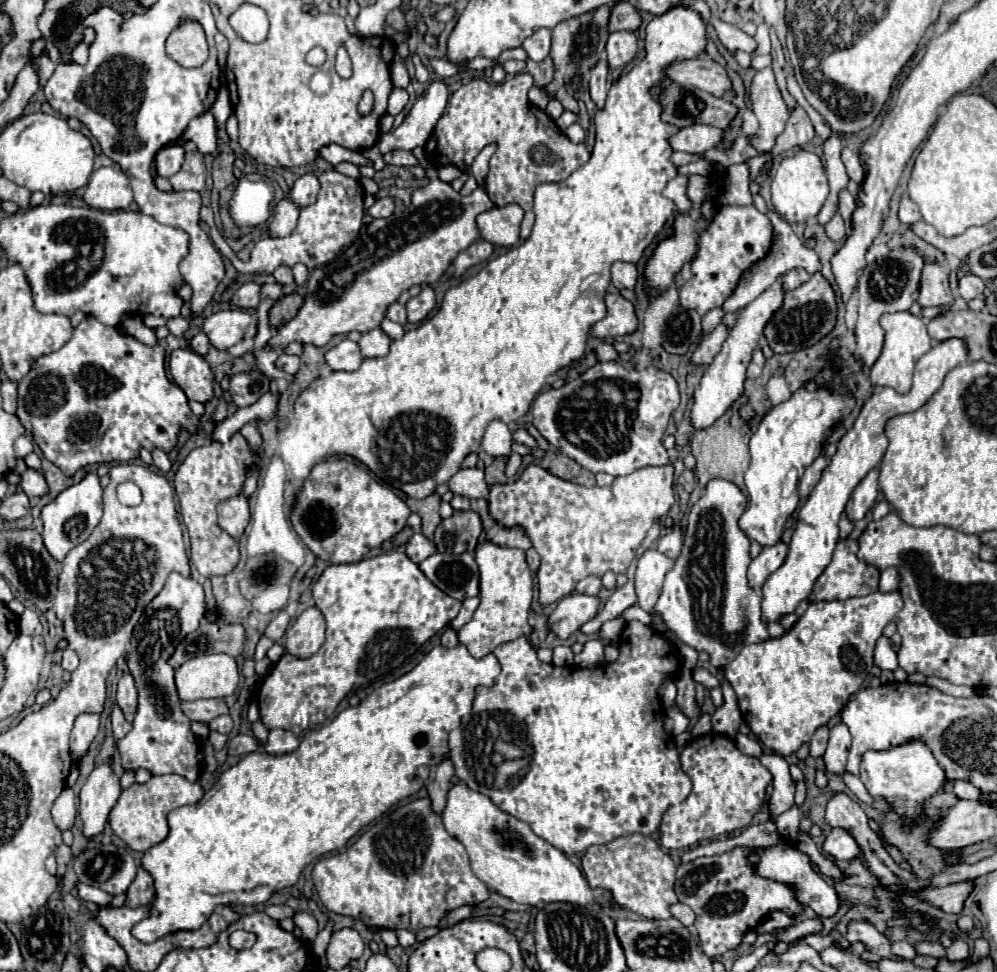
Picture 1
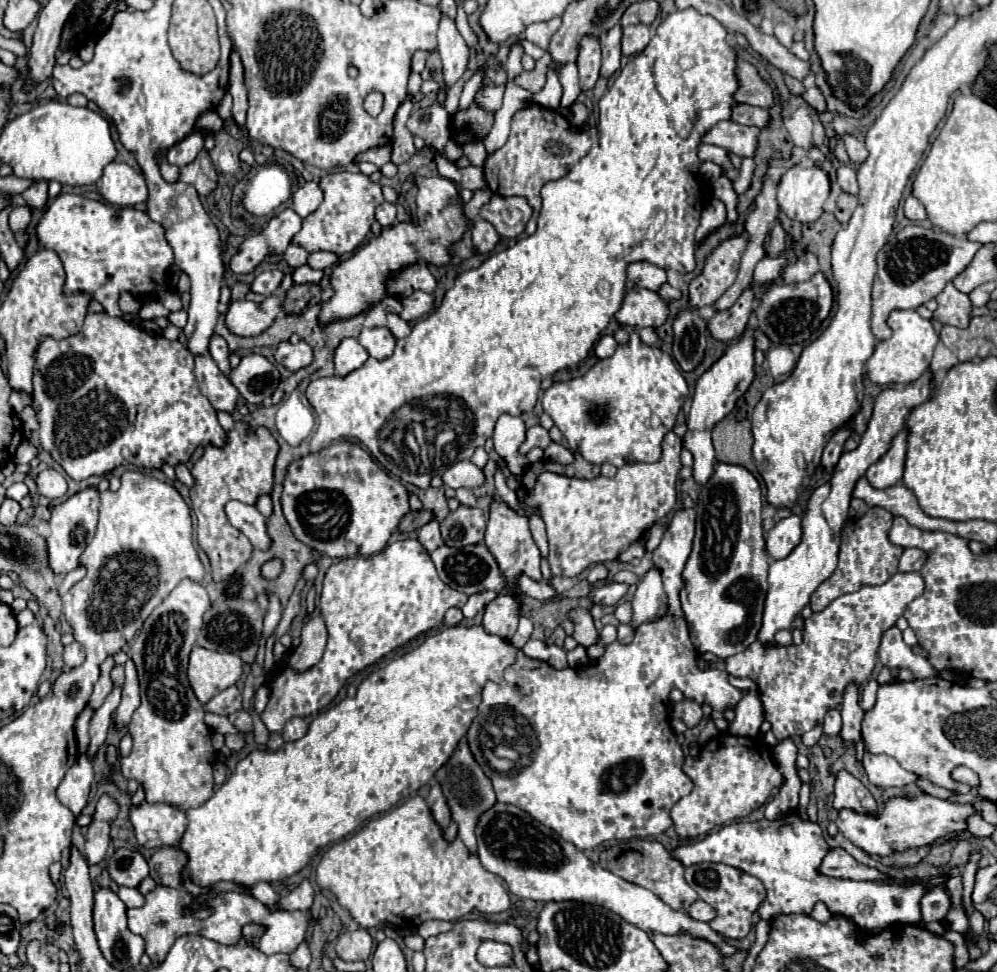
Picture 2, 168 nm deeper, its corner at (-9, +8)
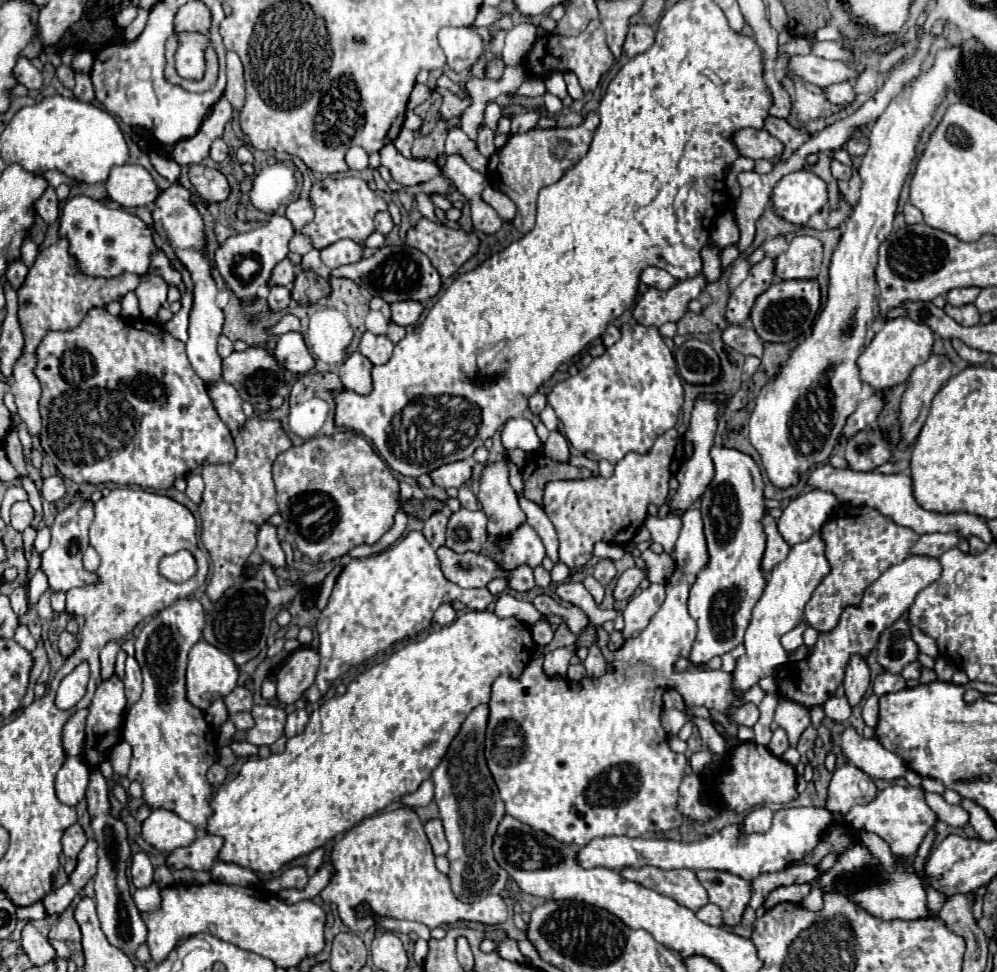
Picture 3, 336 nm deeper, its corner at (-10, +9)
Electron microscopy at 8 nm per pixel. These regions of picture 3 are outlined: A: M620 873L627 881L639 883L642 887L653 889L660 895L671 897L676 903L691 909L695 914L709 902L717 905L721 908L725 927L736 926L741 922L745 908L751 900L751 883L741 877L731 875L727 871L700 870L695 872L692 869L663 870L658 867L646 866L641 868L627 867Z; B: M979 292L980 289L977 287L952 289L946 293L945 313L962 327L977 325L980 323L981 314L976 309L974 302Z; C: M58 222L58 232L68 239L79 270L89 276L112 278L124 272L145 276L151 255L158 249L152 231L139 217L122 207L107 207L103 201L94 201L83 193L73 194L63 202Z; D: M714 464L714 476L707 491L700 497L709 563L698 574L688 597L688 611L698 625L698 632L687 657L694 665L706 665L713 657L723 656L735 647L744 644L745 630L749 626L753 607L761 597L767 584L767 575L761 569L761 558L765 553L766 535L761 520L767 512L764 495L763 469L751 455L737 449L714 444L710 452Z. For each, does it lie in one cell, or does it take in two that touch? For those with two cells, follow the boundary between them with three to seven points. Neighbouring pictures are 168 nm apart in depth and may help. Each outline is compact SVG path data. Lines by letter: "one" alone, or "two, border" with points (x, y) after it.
A: two, border (696, 872), (696, 878), (706, 891), (709, 901)
B: two, border (946, 304), (954, 306), (968, 303), (973, 304)
C: one
D: one

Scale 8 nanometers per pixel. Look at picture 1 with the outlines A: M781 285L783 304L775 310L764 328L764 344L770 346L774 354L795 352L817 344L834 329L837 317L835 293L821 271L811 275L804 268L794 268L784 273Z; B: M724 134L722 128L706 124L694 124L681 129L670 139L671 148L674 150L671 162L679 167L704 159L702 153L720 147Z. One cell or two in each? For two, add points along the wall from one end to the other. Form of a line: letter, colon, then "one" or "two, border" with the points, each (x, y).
A: two, border (811, 275), (797, 287), (784, 291)
B: two, border (674, 151), (689, 151), (701, 155)

